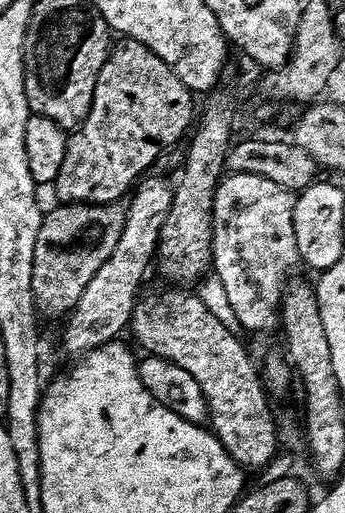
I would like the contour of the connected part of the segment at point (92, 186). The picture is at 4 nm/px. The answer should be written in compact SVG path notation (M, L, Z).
M122 39L119 42L119 45L117 42L111 48L104 67L100 67L100 75L94 88L88 115L66 138L64 160L60 163L60 175L56 175L56 179L52 182L52 189L58 196L59 202L92 205L121 202L131 192L135 182L147 172L145 169L165 149L172 148L182 136L183 138L187 136L195 120L195 94L175 75L172 67L168 67L168 63L160 59L160 55L144 47L144 43L129 39Z

